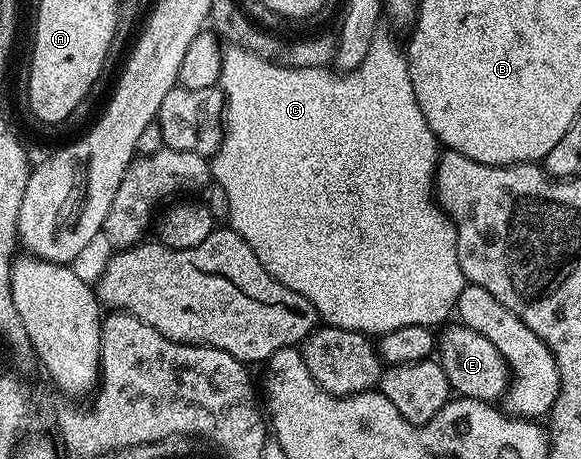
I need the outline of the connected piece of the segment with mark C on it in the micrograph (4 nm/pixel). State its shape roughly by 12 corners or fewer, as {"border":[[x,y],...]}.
{"border":[[386,29],[356,70],[222,53],[228,223],[332,327],[468,284]]}

